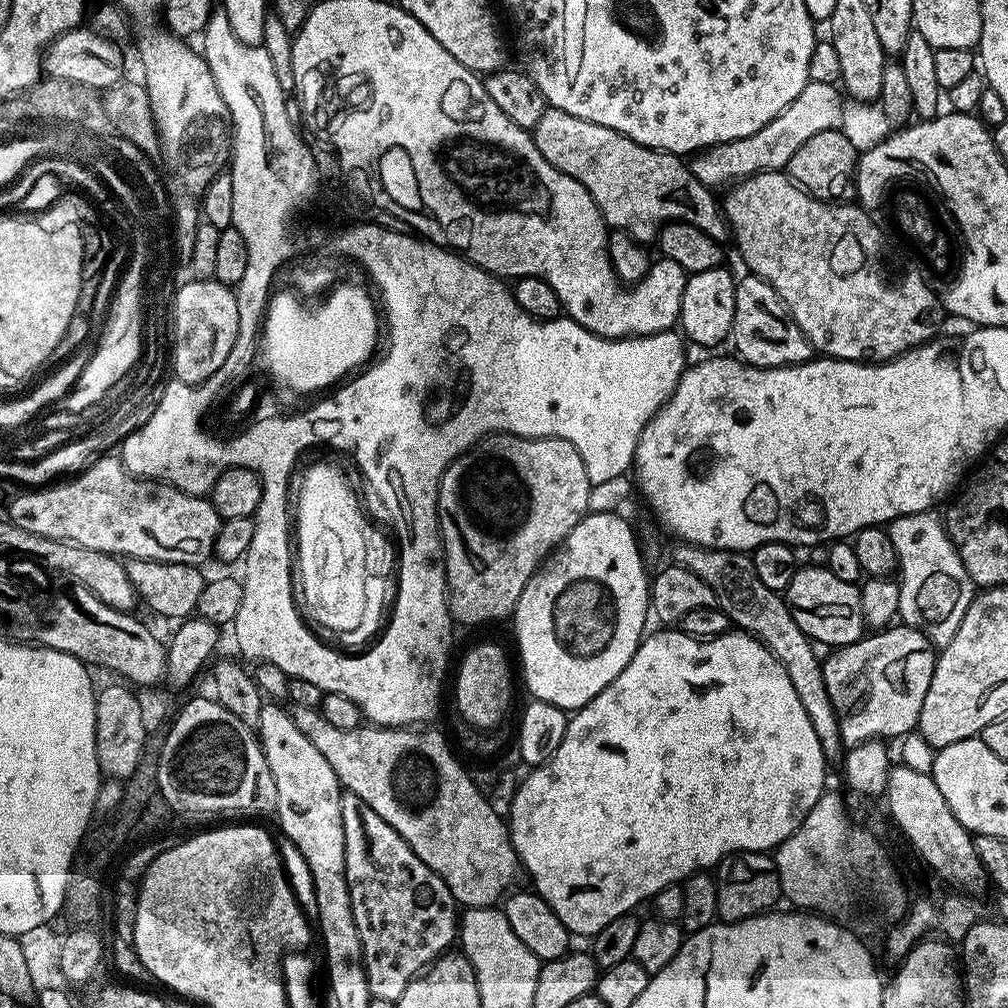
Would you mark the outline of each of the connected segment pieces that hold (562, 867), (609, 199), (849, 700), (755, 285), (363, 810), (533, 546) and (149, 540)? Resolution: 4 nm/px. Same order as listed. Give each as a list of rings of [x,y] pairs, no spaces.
[[[660,630],[664,632],[656,632],[645,635],[641,640],[638,650],[634,654],[634,658],[630,658],[630,662],[626,666],[626,670],[622,670],[622,674],[618,674],[618,678],[614,678],[614,682],[610,682],[610,686],[606,686],[606,690],[602,690],[602,694],[598,694],[589,702],[586,707],[579,709],[569,719],[568,729],[562,738],[562,746],[558,746],[558,750],[554,750],[554,754],[549,758],[548,763],[542,764],[531,769],[529,776],[525,775],[520,781],[520,787],[514,794],[514,802],[512,809],[509,810],[506,817],[506,827],[508,835],[512,838],[512,845],[516,851],[516,859],[528,871],[528,876],[532,879],[531,887],[535,893],[544,899],[550,910],[558,916],[563,926],[568,928],[573,937],[585,936],[591,938],[596,936],[602,930],[602,926],[610,926],[610,922],[614,922],[614,918],[629,915],[640,903],[651,901],[652,897],[658,894],[658,890],[666,890],[666,886],[671,884],[680,884],[688,879],[689,876],[696,875],[697,872],[703,872],[711,869],[713,866],[719,865],[725,856],[730,856],[734,852],[767,852],[779,848],[780,844],[790,838],[790,834],[794,834],[798,830],[798,826],[806,818],[806,814],[810,814],[810,810],[814,806],[814,802],[818,802],[818,798],[823,796],[826,791],[824,785],[824,767],[826,761],[824,751],[818,742],[818,734],[814,734],[814,726],[810,726],[810,718],[806,718],[806,710],[802,710],[802,702],[798,702],[798,694],[794,694],[794,686],[790,686],[790,674],[786,674],[786,670],[782,666],[782,662],[778,662],[774,658],[774,654],[766,647],[764,643],[757,640],[755,636],[749,636],[743,630],[729,630],[721,636],[713,636],[711,638],[697,638],[688,636],[679,630]]]
[[[548,106],[545,107],[542,118],[538,118],[535,128],[530,132],[532,140],[538,146],[538,150],[542,154],[542,158],[546,158],[546,162],[550,162],[550,166],[554,166],[562,174],[566,174],[570,178],[577,180],[581,186],[585,188],[590,194],[590,198],[594,198],[594,202],[598,206],[600,213],[604,215],[604,222],[608,225],[609,229],[616,229],[626,233],[628,236],[639,242],[647,242],[646,240],[655,241],[661,228],[664,227],[666,222],[675,222],[678,224],[689,224],[698,230],[702,230],[702,234],[706,234],[709,238],[717,242],[727,241],[730,236],[730,229],[721,205],[718,200],[715,200],[713,189],[708,188],[702,182],[698,182],[698,178],[694,178],[691,167],[687,163],[684,164],[679,155],[674,152],[659,152],[657,148],[647,148],[638,142],[634,142],[630,138],[626,138],[618,130],[610,130],[606,126],[598,126],[598,122],[586,122],[586,118],[574,118],[574,114],[566,114],[566,110],[558,110],[557,108]]]
[[[896,624],[860,637],[846,647],[835,649],[822,662],[826,690],[835,706],[845,747],[864,744],[874,739],[891,740],[909,735],[918,725],[922,701],[929,690],[937,653],[932,641],[918,629]]]
[[[741,275],[734,294],[734,322],[730,344],[736,347],[735,355],[755,368],[781,368],[787,364],[805,364],[813,359],[814,349],[802,330],[792,321],[782,298],[760,276]]]
[[[344,792],[342,798],[342,830],[346,834],[346,886],[350,894],[352,921],[358,930],[360,939],[360,959],[364,962],[368,989],[372,998],[394,1002],[404,993],[411,980],[416,979],[453,947],[458,936],[458,905],[450,894],[446,882],[442,882],[442,878],[438,878],[438,874],[434,874],[434,870],[430,870],[430,866],[426,866],[426,862],[422,862],[422,858],[418,858],[418,854],[414,854],[414,850],[410,850],[410,846],[401,838],[398,830],[394,830],[394,826],[386,826],[386,822],[382,822],[382,818],[378,818],[378,814],[374,814],[374,810],[370,810],[370,806],[366,806],[366,802],[362,802],[362,798],[358,798],[352,792]]]
[[[493,434],[480,441],[474,448],[468,449],[464,455],[452,461],[452,465],[442,474],[440,489],[438,490],[438,502],[436,503],[436,516],[440,519],[440,538],[444,545],[442,563],[444,576],[448,580],[448,608],[452,611],[453,621],[464,624],[488,624],[491,620],[504,620],[516,611],[518,598],[522,598],[522,590],[530,582],[530,578],[536,573],[537,568],[559,548],[560,544],[574,530],[577,522],[584,519],[589,511],[588,491],[590,485],[586,478],[586,466],[565,440],[527,440],[521,436],[506,436]]]
[[[112,454],[96,460],[85,472],[37,487],[24,490],[8,504],[6,519],[35,536],[66,540],[69,544],[86,546],[90,550],[108,552],[117,558],[146,558],[162,562],[203,565],[203,560],[212,560],[216,550],[222,521],[214,510],[211,499],[191,496],[172,484],[159,480],[142,480],[129,474],[124,463]]]

